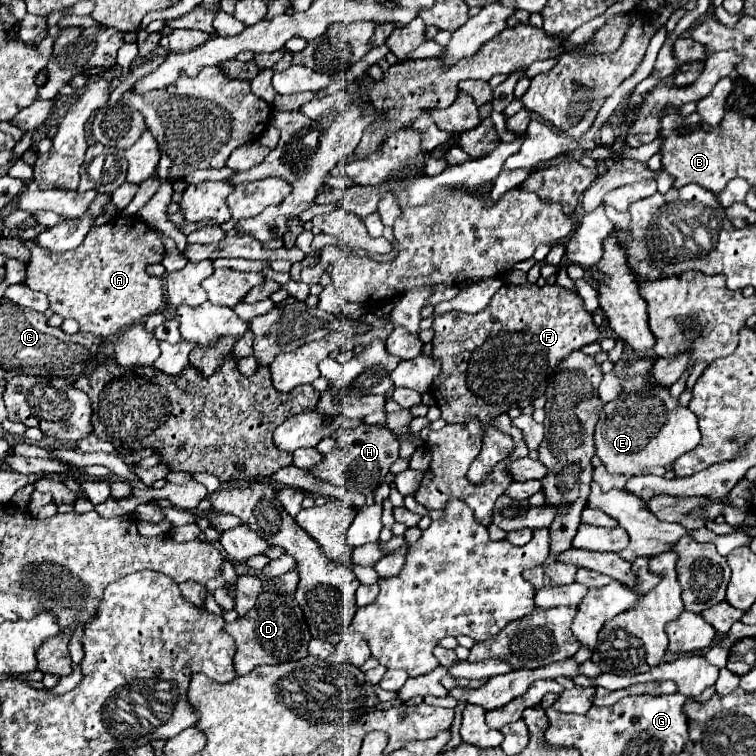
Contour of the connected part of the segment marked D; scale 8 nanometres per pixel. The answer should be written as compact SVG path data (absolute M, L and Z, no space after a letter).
M266 591L258 597L254 609L234 623L226 623L224 631L236 641L234 669L238 675L250 673L258 665L276 665L284 661L298 661L308 655L308 643L312 639L304 613L292 595L280 591Z

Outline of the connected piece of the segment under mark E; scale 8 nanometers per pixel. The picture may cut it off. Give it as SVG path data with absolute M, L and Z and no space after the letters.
M638 357L632 359L632 365L626 369L624 379L624 391L616 401L606 403L602 409L602 417L596 425L596 455L606 465L606 471L612 475L642 475L650 467L672 467L672 463L684 455L686 451L692 451L700 443L700 431L698 431L698 419L688 407L680 407L678 399L672 399L668 395L668 389L654 387L648 383L648 371L652 367L650 357Z

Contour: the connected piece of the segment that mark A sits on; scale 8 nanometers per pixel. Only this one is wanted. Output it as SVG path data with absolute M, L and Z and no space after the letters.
M136 215L118 217L100 227L92 227L78 249L62 255L50 255L44 249L38 251L38 245L32 241L24 245L32 253L26 269L26 285L46 293L50 309L64 319L76 319L80 331L108 339L144 321L162 305L164 279L150 277L144 271L146 265L158 263L164 257L160 231L150 229L144 221L136 219Z

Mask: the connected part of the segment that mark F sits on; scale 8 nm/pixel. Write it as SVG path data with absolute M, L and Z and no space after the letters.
M502 285L498 293L492 297L490 305L480 313L462 313L462 311L450 311L442 313L434 319L432 329L436 331L432 345L432 357L442 363L438 377L432 381L432 397L436 399L436 405L442 411L442 419L446 423L468 423L474 417L480 421L480 427L484 429L482 437L482 449L478 457L472 461L468 469L468 481L478 485L488 479L494 465L506 459L514 451L514 439L498 429L492 427L492 419L496 419L502 413L508 413L512 405L516 407L528 407L536 397L546 393L548 379L558 367L566 355L572 351L582 349L588 343L594 343L600 337L598 327L592 321L592 315L584 309L584 301L578 293L568 291L558 285Z

